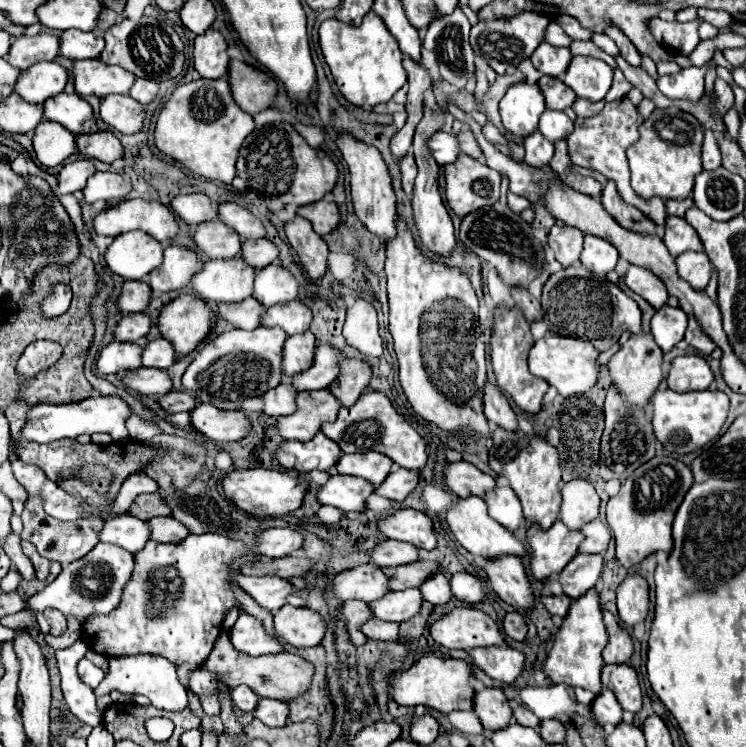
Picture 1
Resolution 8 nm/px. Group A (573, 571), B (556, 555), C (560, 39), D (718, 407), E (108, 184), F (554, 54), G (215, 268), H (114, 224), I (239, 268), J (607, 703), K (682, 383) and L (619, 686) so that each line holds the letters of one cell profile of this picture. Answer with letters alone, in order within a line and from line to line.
A
B
C
D
E
F
G I
H
J
K
L

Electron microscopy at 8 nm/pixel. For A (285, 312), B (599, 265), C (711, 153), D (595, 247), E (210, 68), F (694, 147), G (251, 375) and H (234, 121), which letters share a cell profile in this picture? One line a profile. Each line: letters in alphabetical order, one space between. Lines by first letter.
A
B D
C
E
F
G
H

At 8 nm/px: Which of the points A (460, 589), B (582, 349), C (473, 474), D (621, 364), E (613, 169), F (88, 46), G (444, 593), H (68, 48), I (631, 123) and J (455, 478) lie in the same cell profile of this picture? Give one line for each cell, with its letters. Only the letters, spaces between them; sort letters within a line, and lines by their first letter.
A
B
C J
D
E I
F H
G

